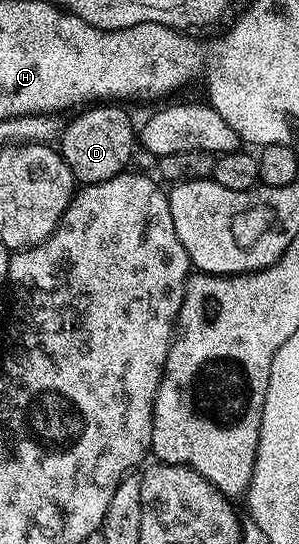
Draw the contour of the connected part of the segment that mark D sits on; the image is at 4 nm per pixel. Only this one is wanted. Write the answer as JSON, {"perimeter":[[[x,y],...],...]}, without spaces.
{"perimeter":[[[91,105],[80,110],[75,120],[71,124],[62,128],[57,140],[57,150],[62,155],[63,160],[69,165],[69,169],[75,174],[76,180],[80,184],[100,183],[109,181],[113,177],[124,174],[128,170],[127,162],[131,159],[135,147],[137,151],[137,127],[131,124],[131,119],[122,111],[119,105]]]}

